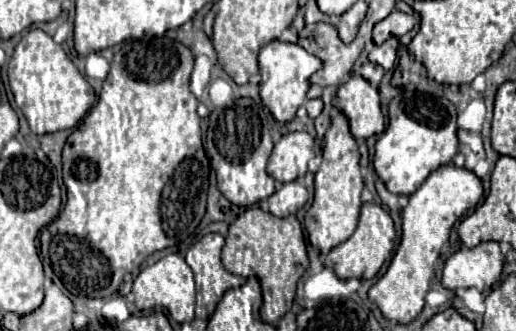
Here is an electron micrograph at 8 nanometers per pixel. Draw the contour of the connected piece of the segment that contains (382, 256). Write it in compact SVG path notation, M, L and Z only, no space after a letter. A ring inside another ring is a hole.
M363 203L359 225L357 225L355 233L345 243L337 245L329 253L329 261L333 263L333 271L341 279L349 279L349 277L371 279L371 277L377 275L377 271L389 259L393 247L395 247L395 227L393 227L391 215L383 207L379 207L375 203Z

